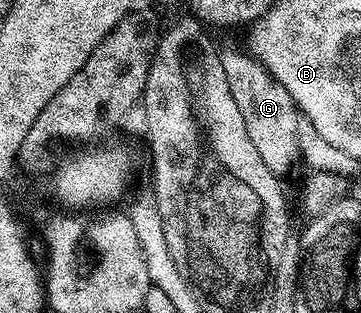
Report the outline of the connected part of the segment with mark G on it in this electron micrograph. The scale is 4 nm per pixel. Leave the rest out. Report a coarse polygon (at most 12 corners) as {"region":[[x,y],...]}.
{"region":[[221,53],[228,90],[264,166],[300,160],[292,94],[259,60]]}

